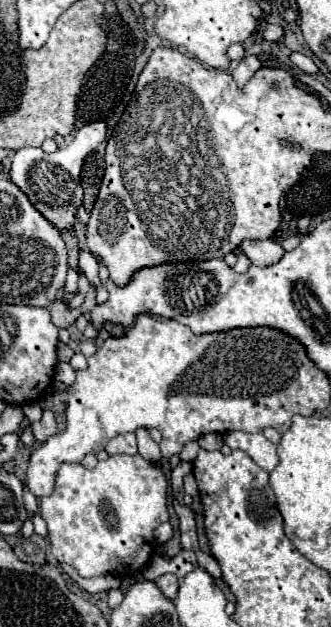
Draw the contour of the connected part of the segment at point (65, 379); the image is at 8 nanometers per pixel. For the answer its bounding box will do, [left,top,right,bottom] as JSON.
[55,363,75,385]

